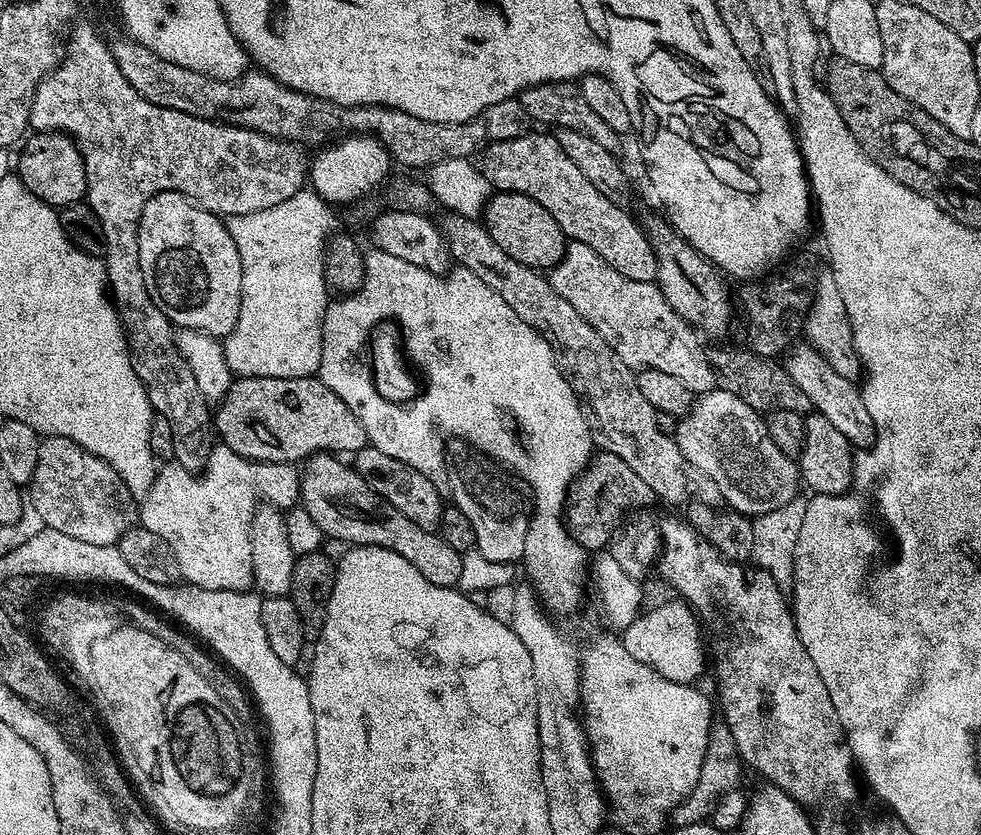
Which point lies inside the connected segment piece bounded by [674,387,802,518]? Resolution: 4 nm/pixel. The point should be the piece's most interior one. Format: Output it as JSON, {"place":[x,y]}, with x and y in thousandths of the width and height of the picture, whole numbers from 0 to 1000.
{"place":[735,520]}

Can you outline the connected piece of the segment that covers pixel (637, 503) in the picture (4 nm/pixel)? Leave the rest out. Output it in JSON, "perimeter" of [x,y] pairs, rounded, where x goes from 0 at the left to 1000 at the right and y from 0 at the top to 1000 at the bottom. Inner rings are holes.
{"perimeter":[[[609,540],[579,584],[579,598],[575,600],[575,626],[579,630],[579,638],[596,659],[616,659],[621,655],[624,640],[630,631],[628,613],[644,616],[649,611],[661,611],[664,604],[667,604],[667,595],[663,582],[659,582],[659,577],[642,563],[639,553],[634,553],[630,544]]]}

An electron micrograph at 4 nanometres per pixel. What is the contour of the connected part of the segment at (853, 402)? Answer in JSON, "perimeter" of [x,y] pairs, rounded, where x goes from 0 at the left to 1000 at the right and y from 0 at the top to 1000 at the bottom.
{"perimeter":[[[825,411],[813,412],[802,423],[803,431],[798,432],[800,443],[813,462],[813,467],[818,467],[822,477],[826,477],[829,490],[835,498],[842,501],[842,505],[846,505],[850,515],[857,517],[864,526],[865,533],[877,539],[888,537],[893,527],[891,503],[889,493],[883,491],[883,481],[877,475],[874,456],[854,448],[850,440],[846,438],[846,435],[842,434],[842,430],[838,429]]]}

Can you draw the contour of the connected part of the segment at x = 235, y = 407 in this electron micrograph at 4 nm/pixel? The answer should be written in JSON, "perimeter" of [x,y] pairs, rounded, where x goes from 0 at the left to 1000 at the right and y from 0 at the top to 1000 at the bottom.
{"perimeter":[[[247,450],[238,454],[229,472],[218,489],[218,517],[223,531],[234,534],[239,544],[252,551],[263,551],[266,556],[292,556],[295,553],[310,553],[315,546],[324,541],[339,544],[362,544],[365,539],[376,535],[377,528],[373,520],[373,510],[330,460],[329,454],[322,450],[309,450],[308,453],[259,453]]]}

